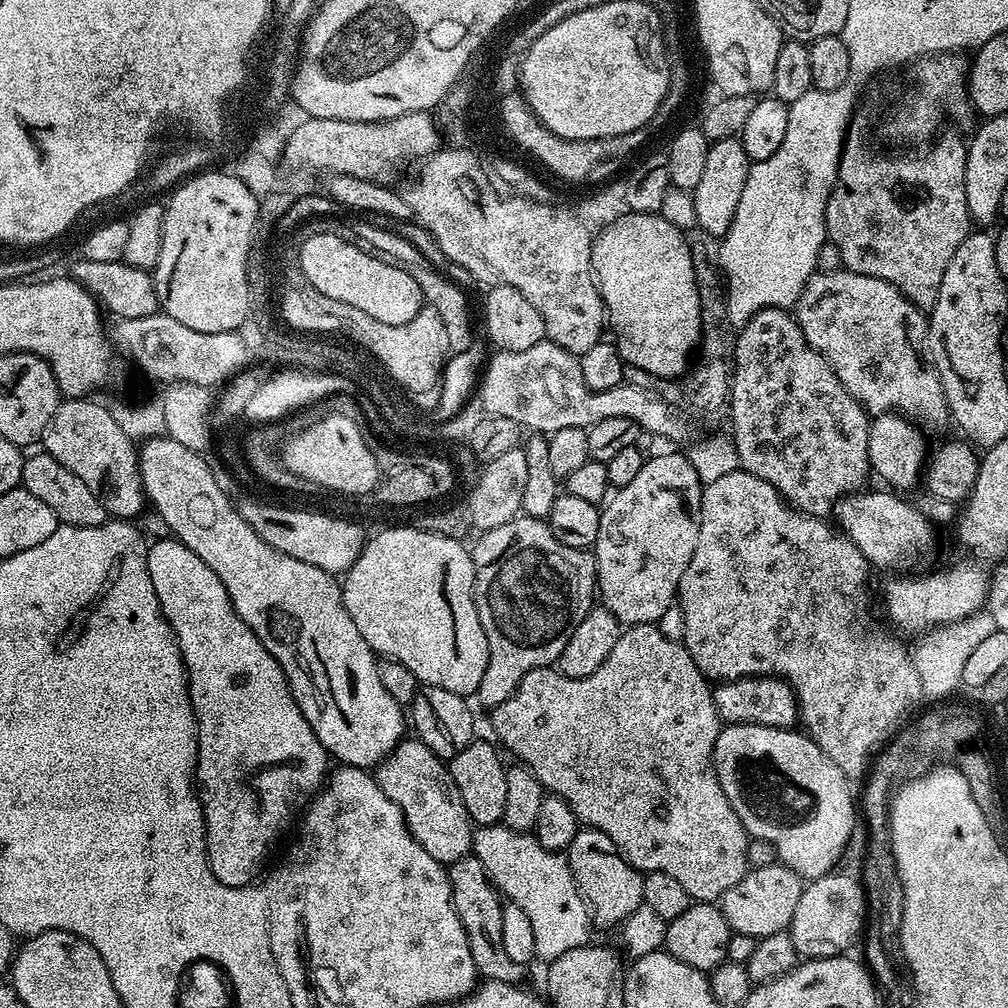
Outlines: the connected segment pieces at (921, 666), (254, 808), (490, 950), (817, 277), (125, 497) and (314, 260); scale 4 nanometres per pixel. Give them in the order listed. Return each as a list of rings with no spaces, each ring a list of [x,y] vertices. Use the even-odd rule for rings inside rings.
[[[986,610],[976,612],[973,616],[959,620],[956,623],[939,625],[926,632],[917,648],[913,649],[918,676],[922,680],[922,690],[927,699],[936,700],[950,695],[956,688],[961,687],[963,667],[975,647],[996,631],[996,623]]]
[[[167,539],[160,540],[157,544],[154,542],[148,544],[148,569],[150,582],[154,582],[154,594],[158,594],[162,614],[168,619],[168,625],[172,627],[172,633],[180,644],[180,653],[188,674],[188,697],[192,699],[192,709],[196,715],[196,787],[204,815],[204,833],[210,870],[214,870],[214,878],[218,878],[218,882],[226,886],[247,888],[255,881],[252,879],[260,871],[261,873],[265,871],[264,859],[267,858],[268,851],[275,846],[276,839],[283,834],[284,827],[292,819],[295,821],[307,809],[312,797],[324,787],[330,772],[330,767],[328,768],[330,757],[322,742],[318,742],[318,734],[310,730],[310,722],[306,722],[302,710],[298,710],[298,702],[294,702],[294,694],[290,690],[282,666],[274,662],[270,650],[266,650],[266,646],[258,642],[254,630],[250,630],[250,626],[246,626],[246,622],[242,622],[242,618],[234,610],[230,602],[230,594],[226,586],[222,586],[222,578],[218,578],[218,574],[214,574],[214,570],[210,570],[210,566],[206,566],[206,562],[202,562],[202,558],[198,558],[198,554],[194,554],[194,550],[187,548],[181,540]]]
[[[469,854],[447,865],[446,871],[452,887],[454,910],[458,910],[462,930],[466,930],[466,942],[470,942],[470,958],[474,958],[477,973],[484,980],[520,984],[524,968],[508,953],[508,944],[504,941],[504,908],[500,905],[502,896],[486,874],[486,866],[482,866],[476,856]]]
[[[839,271],[813,272],[796,300],[794,315],[806,342],[826,358],[838,382],[846,386],[865,412],[894,412],[911,418],[929,433],[949,427],[940,375],[926,355],[925,313],[882,278]]]
[[[61,399],[54,418],[50,418],[44,431],[42,448],[94,490],[109,517],[128,522],[146,508],[138,448],[129,436],[122,434],[118,422],[114,422],[111,407],[92,399]]]
[[[316,234],[299,243],[302,271],[311,285],[325,296],[363,310],[365,314],[370,314],[370,318],[386,322],[386,326],[402,326],[425,307],[422,286],[410,278],[407,270],[381,255],[373,254],[368,248],[359,248],[333,234]]]

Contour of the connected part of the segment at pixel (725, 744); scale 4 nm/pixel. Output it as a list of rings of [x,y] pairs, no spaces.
[[[729,724],[720,729],[716,749],[712,755],[712,762],[716,766],[718,782],[726,794],[730,806],[734,806],[734,814],[738,814],[738,818],[744,829],[748,831],[749,837],[756,839],[757,836],[758,839],[765,840],[776,851],[775,859],[779,863],[786,865],[790,870],[794,870],[808,882],[831,873],[837,867],[835,864],[839,862],[840,855],[843,854],[844,847],[847,846],[848,839],[851,838],[852,831],[856,828],[858,804],[855,799],[852,801],[853,785],[850,783],[848,776],[842,774],[842,770],[838,770],[838,766],[834,766],[834,762],[830,762],[830,758],[826,758],[826,754],[822,754],[822,750],[813,742],[811,736],[796,728],[775,728],[774,726],[762,726],[761,724]]]

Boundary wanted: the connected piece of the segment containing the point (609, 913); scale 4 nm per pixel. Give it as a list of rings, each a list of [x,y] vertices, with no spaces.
[[[581,827],[570,842],[566,855],[570,870],[574,874],[574,882],[590,909],[591,919],[599,927],[600,924],[604,928],[611,924],[623,925],[643,905],[644,876],[622,855],[618,846],[614,846],[614,842],[610,842],[610,838],[602,834],[602,830]]]

